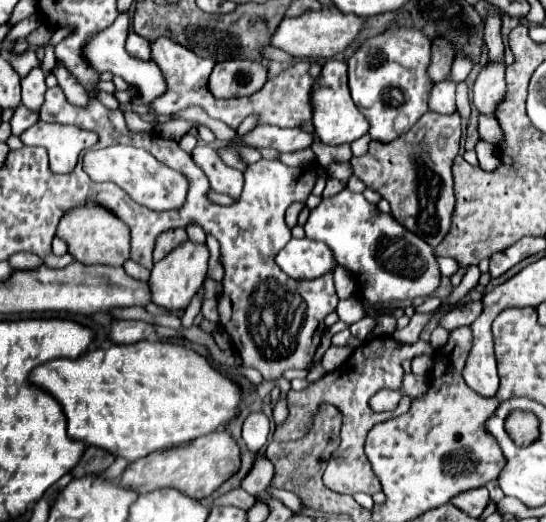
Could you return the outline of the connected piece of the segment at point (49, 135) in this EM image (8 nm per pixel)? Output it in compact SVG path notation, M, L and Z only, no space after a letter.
M39 119L33 127L21 133L21 141L29 147L45 147L51 169L57 173L69 173L75 169L79 153L97 143L97 135L75 125L45 123Z

